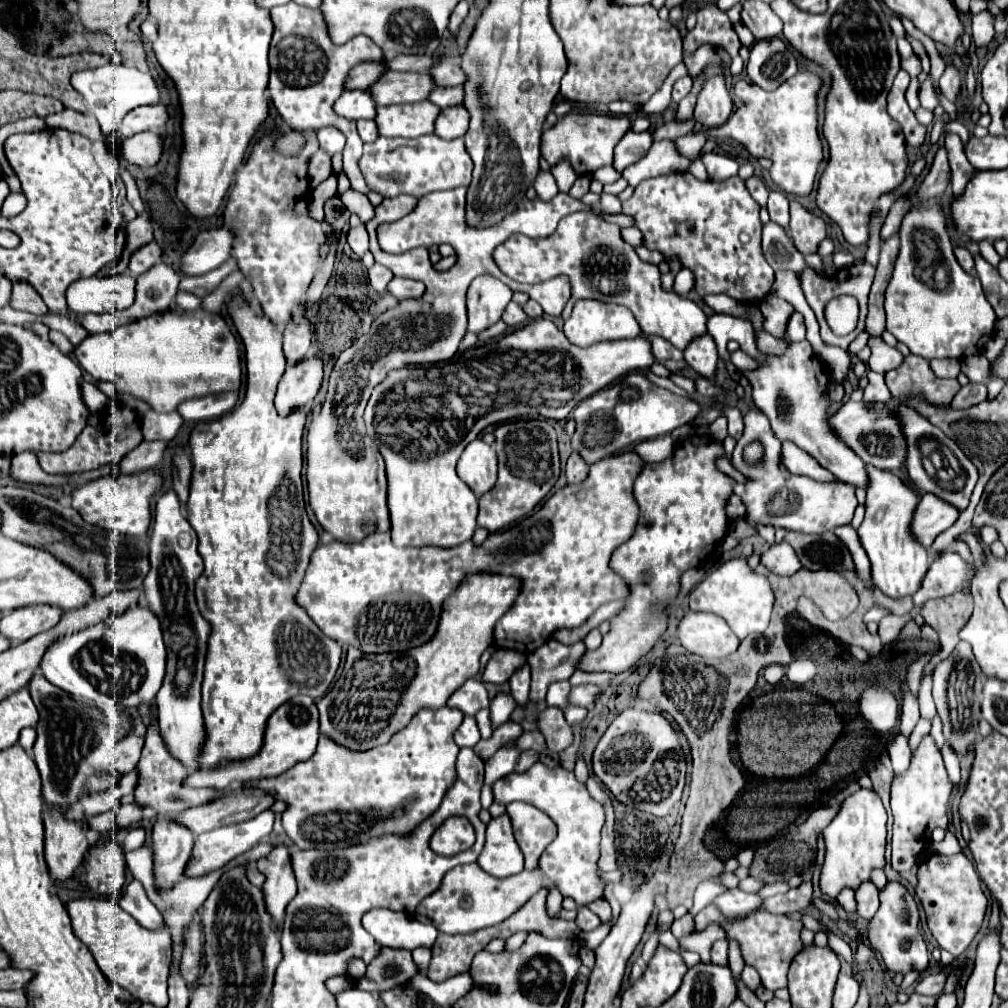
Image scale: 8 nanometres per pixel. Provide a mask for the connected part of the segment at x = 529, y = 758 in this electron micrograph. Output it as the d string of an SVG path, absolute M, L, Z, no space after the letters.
M533 750L523 751L518 760L515 772L526 772L538 760L538 753Z

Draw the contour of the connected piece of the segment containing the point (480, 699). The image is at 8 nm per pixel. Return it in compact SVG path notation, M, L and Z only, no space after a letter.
M470 678L448 698L448 706L460 708L466 716L476 716L482 708L490 706L490 700L484 684L478 678Z

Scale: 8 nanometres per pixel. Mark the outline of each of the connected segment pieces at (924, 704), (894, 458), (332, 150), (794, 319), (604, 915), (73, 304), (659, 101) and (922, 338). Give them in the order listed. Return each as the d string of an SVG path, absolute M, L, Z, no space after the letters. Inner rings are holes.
M932 672L926 674L922 678L922 684L920 684L920 714L930 718L930 720L936 714L936 706L932 700Z
M846 402L838 408L836 414L828 418L832 432L854 452L862 458L864 464L876 466L880 470L898 470L904 466L906 458L906 442L900 432L898 420L886 412L884 404L864 404L864 402ZM872 406L874 410L868 410Z
M322 128L322 130L316 132L316 138L318 138L320 150L324 150L330 156L334 156L336 152L342 152L344 150L346 138L336 128Z
M794 312L788 320L788 330L786 330L786 336L790 338L790 342L800 342L804 340L804 334L806 334L806 328L804 328L804 318L802 314Z
M602 898L602 900L596 900L594 904L588 904L588 908L592 908L596 912L596 916L602 920L602 924L610 922L612 920L612 910L610 910L610 904Z
M126 274L106 278L82 278L66 288L68 308L76 314L104 314L130 308L134 302L136 280Z
M661 87L652 97L642 106L642 112L646 114L646 116L650 116L650 114L660 114L664 110L667 109L671 101L671 93L669 93L669 89L665 89L665 87Z
M932 200L930 204L916 204L910 210L900 226L900 254L896 258L894 276L886 290L886 330L900 342L904 342L912 354L922 356L926 360L934 358L956 358L962 360L966 356L978 354L994 336L994 322L996 314L992 306L986 302L980 280L976 276L966 274L954 258L952 242L948 236L948 218L938 208L938 202Z

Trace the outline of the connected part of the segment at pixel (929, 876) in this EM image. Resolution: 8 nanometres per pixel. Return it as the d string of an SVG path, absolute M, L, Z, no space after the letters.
M932 852L924 858L922 864L918 864L916 876L918 876L916 896L924 906L932 936L952 956L960 956L968 948L972 938L978 934L988 904L974 864L964 856L964 852L952 856Z

